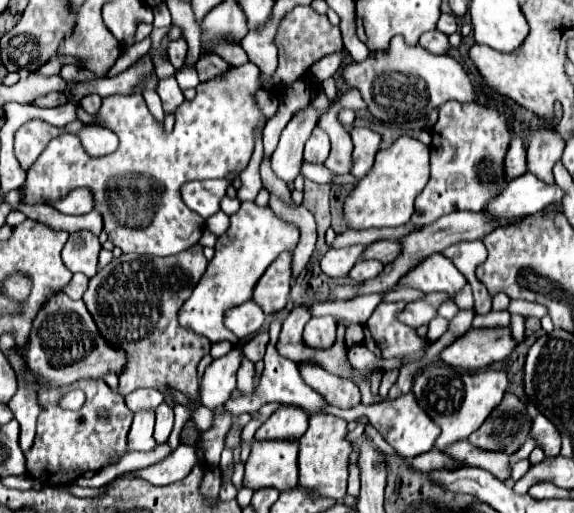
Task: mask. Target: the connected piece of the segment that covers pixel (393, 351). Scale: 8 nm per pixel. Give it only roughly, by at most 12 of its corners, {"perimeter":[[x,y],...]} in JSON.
{"perimeter":[[380,303],[364,345],[382,359],[422,359],[428,341],[396,319],[406,303]]}

